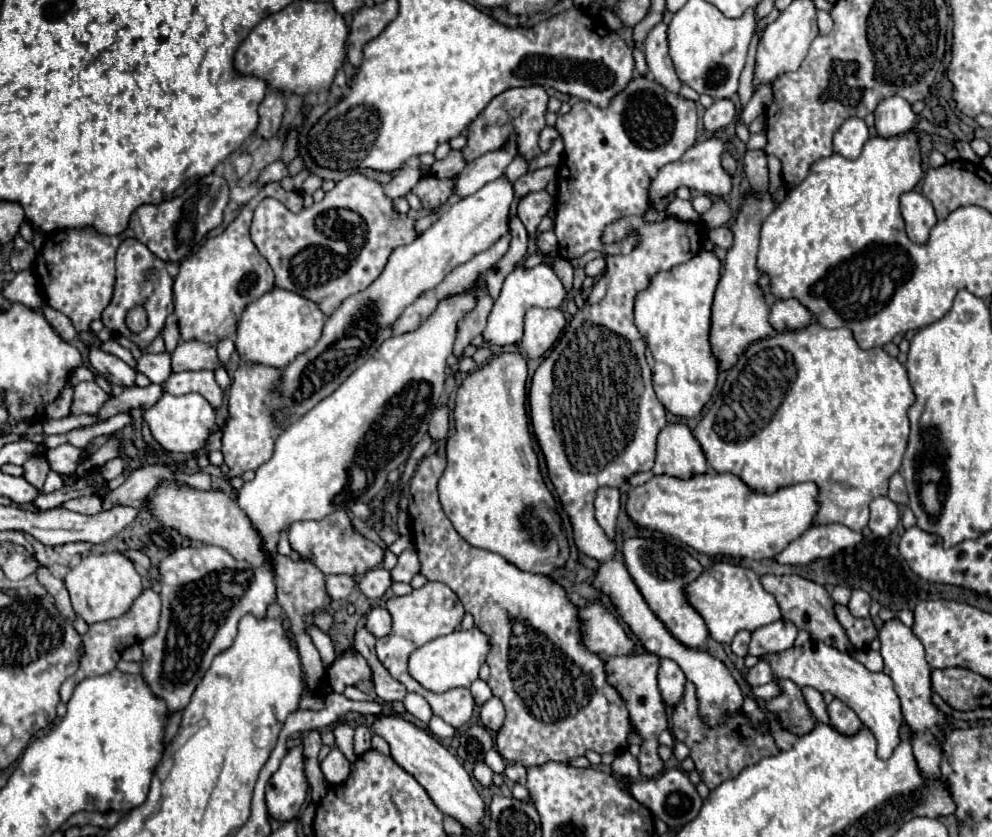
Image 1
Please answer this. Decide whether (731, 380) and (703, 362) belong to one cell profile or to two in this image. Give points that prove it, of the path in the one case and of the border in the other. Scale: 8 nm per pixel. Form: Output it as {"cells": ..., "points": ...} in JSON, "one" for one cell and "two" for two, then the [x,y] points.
{"cells":"two","points":[[701,416],[704,409],[707,407],[708,403],[713,399],[713,394],[715,394],[715,390],[717,389],[719,377],[721,374]]}

